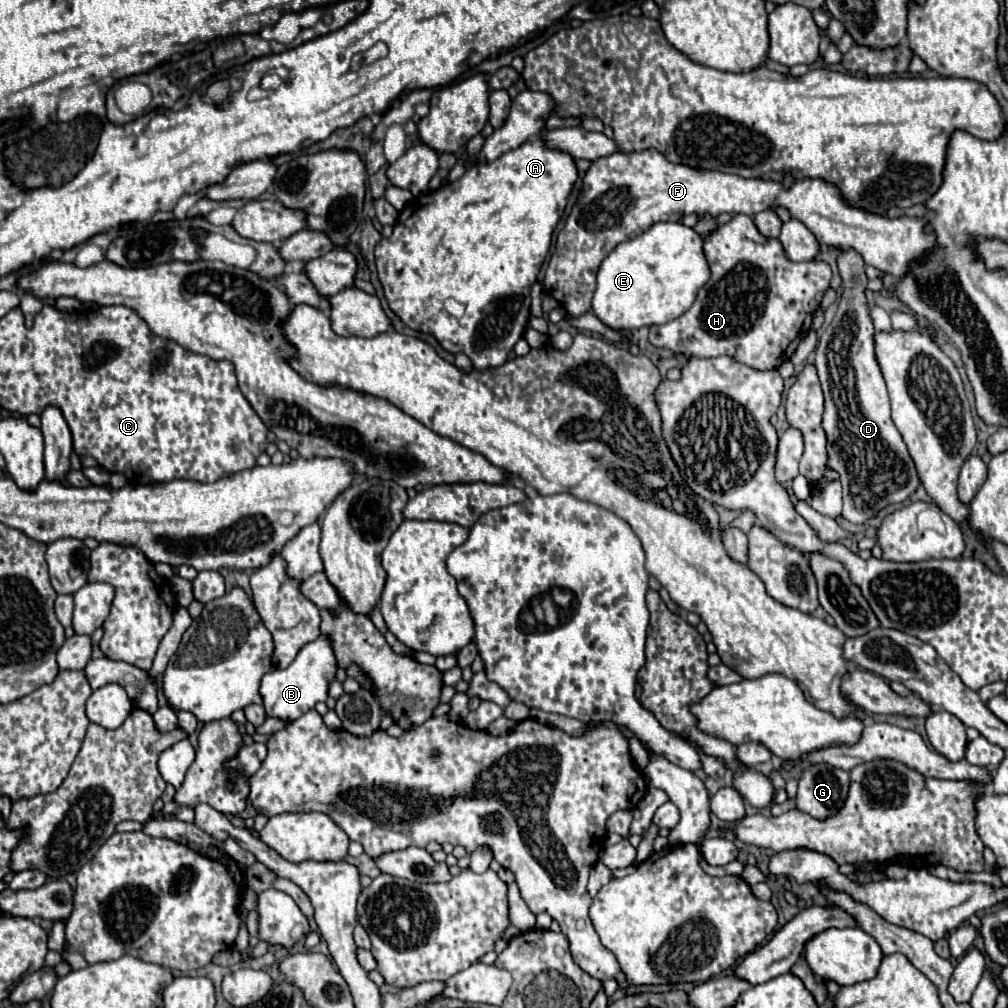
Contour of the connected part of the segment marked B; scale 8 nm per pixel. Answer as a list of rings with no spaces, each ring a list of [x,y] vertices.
[[[321,634],[317,640],[307,642],[287,668],[283,670],[275,668],[263,676],[259,692],[263,696],[267,716],[281,720],[297,720],[299,716],[315,708],[317,702],[325,702],[329,696],[329,684],[331,680],[335,680],[335,672],[337,672],[337,658],[333,652],[331,638],[327,634]]]

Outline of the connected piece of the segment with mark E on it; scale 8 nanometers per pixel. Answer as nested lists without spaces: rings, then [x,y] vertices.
[[[657,222],[643,234],[617,244],[603,260],[593,294],[593,314],[617,330],[665,324],[691,308],[709,276],[703,236],[681,222]]]

